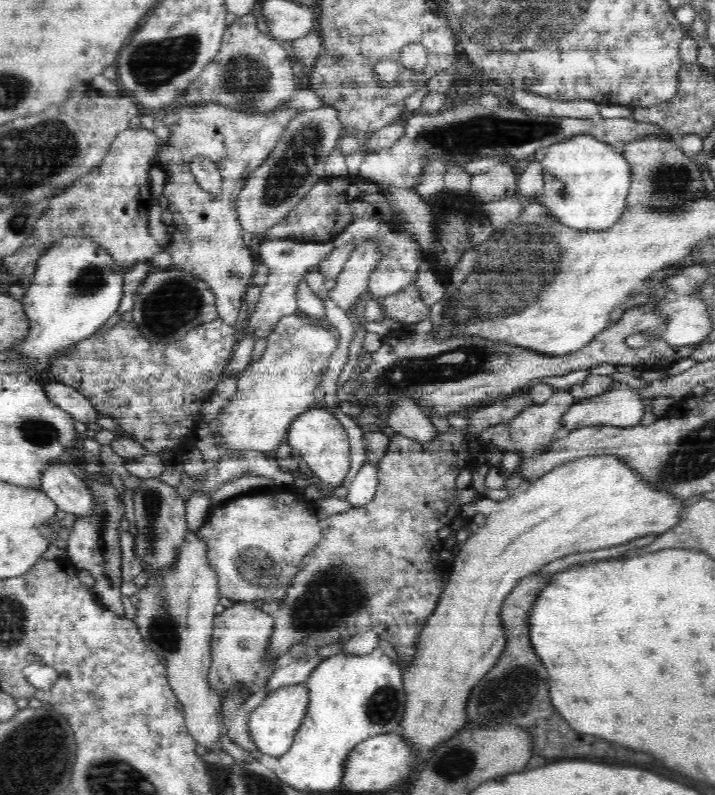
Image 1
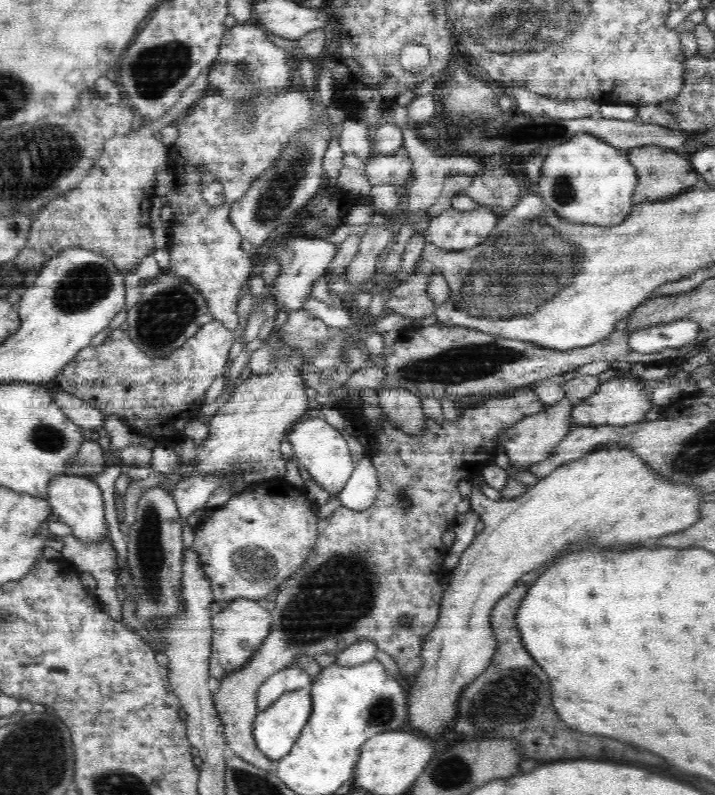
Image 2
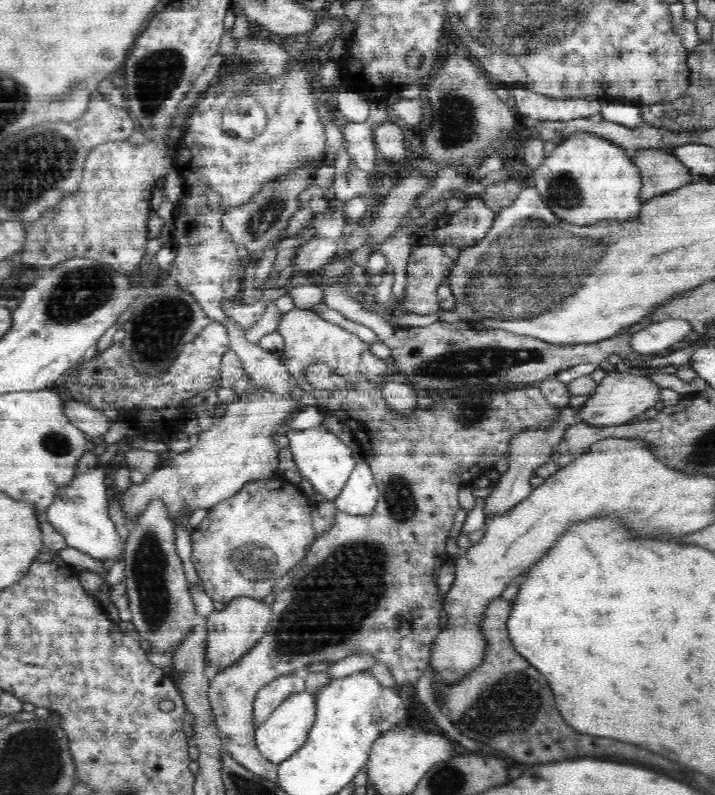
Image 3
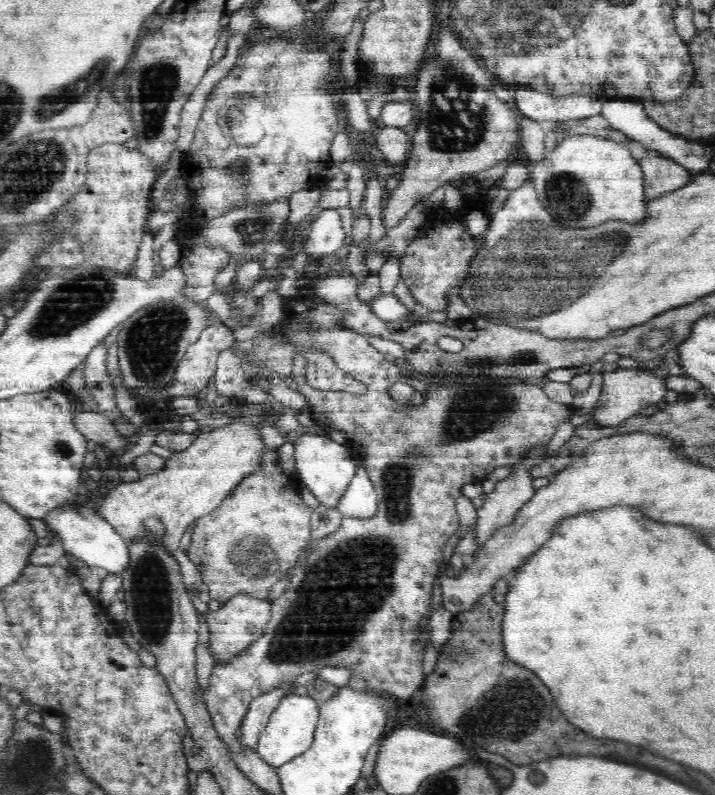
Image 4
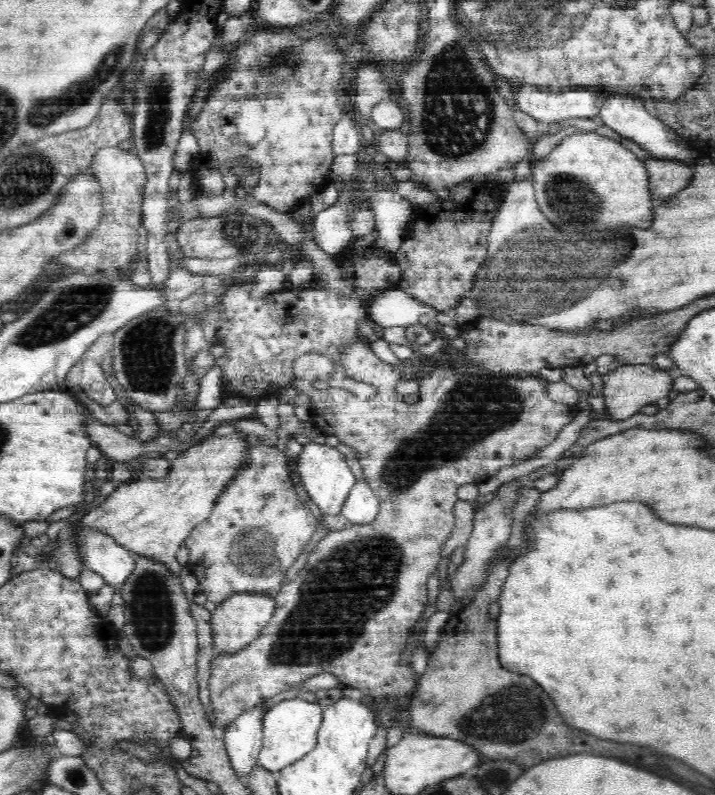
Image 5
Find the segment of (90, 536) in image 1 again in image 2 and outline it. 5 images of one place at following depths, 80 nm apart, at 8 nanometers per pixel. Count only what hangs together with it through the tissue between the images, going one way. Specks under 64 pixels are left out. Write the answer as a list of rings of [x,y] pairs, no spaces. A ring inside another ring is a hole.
[[[69,536],[61,537],[65,545],[61,550],[62,559],[73,565],[73,569],[77,572],[90,573],[96,580],[97,588],[93,595],[96,597],[98,607],[105,613],[109,613],[114,619],[122,618],[122,601],[117,594],[117,552],[112,546],[112,542],[102,544],[102,546],[84,546],[82,540],[78,538],[70,538]]]

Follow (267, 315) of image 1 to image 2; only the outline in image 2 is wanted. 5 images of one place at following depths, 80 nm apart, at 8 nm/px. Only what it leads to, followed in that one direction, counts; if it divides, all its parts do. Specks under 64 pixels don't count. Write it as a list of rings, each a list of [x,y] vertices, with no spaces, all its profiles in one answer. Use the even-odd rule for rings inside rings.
[[[294,237],[281,242],[273,249],[270,258],[275,258],[281,266],[280,274],[273,281],[274,284],[268,287],[268,294],[275,294],[278,305],[285,306],[287,314],[300,310],[304,302],[312,296],[312,284],[320,276],[328,273],[328,266],[336,254],[336,246],[326,240],[306,240],[306,237]]]

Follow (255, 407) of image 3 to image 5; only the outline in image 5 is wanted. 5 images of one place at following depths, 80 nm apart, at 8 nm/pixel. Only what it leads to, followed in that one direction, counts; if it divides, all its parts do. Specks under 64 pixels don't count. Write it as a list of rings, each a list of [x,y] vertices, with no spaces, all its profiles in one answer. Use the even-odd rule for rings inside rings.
[[[240,434],[192,446],[172,462],[166,478],[140,478],[116,487],[99,507],[82,518],[82,525],[101,529],[135,556],[161,561],[173,576],[179,576],[182,567],[176,561],[176,552],[190,532],[210,517],[220,494],[249,462],[250,450]]]

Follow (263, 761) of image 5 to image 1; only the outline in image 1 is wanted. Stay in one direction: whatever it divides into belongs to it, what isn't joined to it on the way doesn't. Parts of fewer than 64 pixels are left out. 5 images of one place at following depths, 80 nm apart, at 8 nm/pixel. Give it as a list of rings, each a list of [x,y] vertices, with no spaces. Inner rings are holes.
[[[292,684],[276,688],[266,694],[266,698],[250,713],[248,732],[261,753],[278,758],[284,756],[294,741],[298,728],[306,716],[309,690],[306,684]]]

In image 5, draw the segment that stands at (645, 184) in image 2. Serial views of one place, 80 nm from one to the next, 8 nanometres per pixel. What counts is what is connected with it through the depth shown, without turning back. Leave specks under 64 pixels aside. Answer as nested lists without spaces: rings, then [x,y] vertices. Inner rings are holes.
[[[648,157],[646,167],[650,195],[657,203],[670,200],[683,188],[686,188],[694,176],[693,167],[674,159]]]

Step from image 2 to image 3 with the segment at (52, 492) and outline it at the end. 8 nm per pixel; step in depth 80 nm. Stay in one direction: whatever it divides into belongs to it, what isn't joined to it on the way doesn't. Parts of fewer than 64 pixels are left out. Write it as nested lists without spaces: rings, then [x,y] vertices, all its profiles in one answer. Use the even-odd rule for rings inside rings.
[[[98,467],[87,474],[77,474],[59,492],[54,494],[54,502],[48,508],[46,520],[66,540],[68,548],[75,548],[93,556],[96,560],[116,562],[125,554],[125,542],[118,535],[108,514],[108,501],[111,497],[107,467]]]

